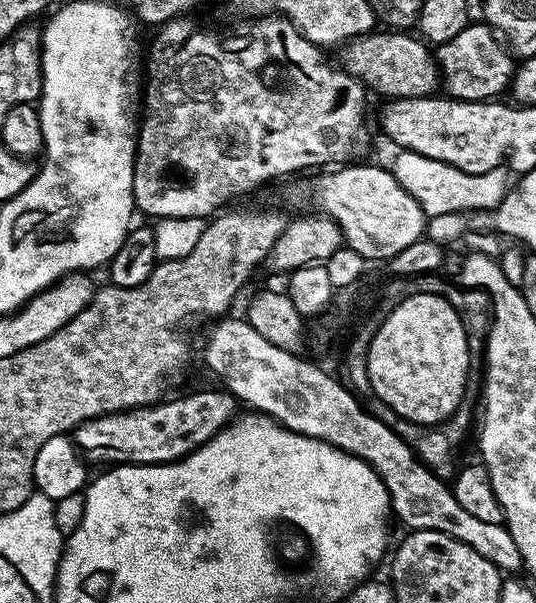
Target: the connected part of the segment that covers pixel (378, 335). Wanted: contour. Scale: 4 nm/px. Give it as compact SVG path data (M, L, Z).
M419 293L413 297L407 297L402 303L398 303L392 309L389 309L386 316L377 324L375 333L372 334L372 342L368 344L368 374L370 375L370 383L375 400L380 400L381 406L393 409L399 417L404 417L407 421L414 421L418 425L425 427L436 427L439 421L444 421L453 416L460 400L464 398L468 387L468 364L470 363L470 355L468 354L468 344L466 343L466 331L462 319L458 315L458 311L454 307L450 307L450 303L446 299L442 299L433 293Z

